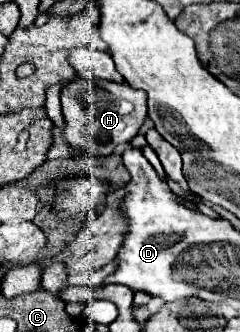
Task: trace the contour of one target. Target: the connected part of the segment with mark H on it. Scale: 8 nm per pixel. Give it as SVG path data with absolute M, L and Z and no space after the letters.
M75 78L61 90L61 106L65 116L63 136L73 146L75 156L83 156L87 152L109 156L117 146L131 142L147 118L147 94L109 80L91 82Z

